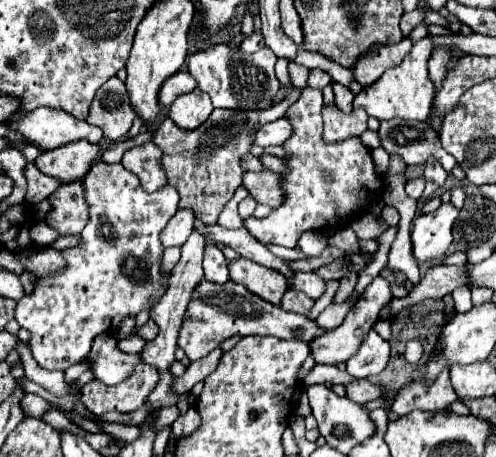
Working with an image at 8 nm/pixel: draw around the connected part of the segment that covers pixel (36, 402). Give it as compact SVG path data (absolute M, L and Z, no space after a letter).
M27 393L25 399L21 401L21 409L23 409L23 415L25 415L27 419L29 419L29 417L33 417L33 419L43 419L49 407L51 407L49 401L45 401L43 397L33 395L33 393Z

